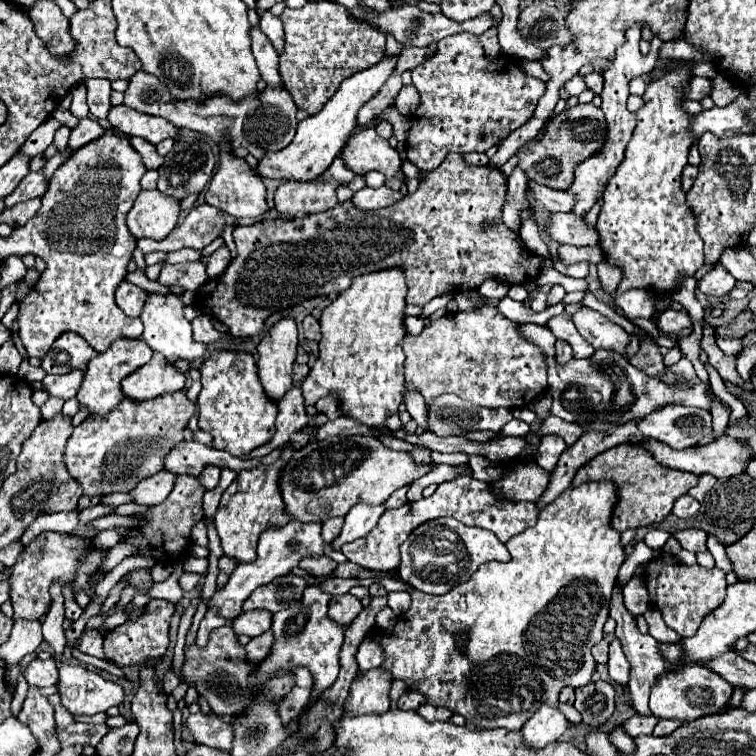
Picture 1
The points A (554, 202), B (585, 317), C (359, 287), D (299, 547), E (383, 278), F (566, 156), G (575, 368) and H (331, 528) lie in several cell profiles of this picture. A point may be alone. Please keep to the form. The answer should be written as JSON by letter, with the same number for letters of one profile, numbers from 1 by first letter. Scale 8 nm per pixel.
{"A":1,"B":2,"C":3,"D":4,"E":3,"F":5,"G":6,"H":7}

